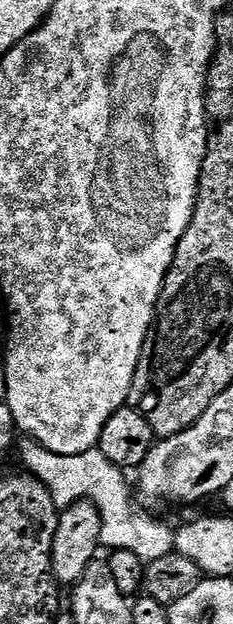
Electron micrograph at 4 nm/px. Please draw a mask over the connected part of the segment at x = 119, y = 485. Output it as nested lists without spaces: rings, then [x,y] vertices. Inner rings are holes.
[[[23,436],[22,438],[19,438],[17,440],[16,452],[17,451],[18,451],[18,455],[21,459],[21,461],[25,465],[25,467],[23,467],[23,468],[29,474],[37,476],[37,478],[39,480],[41,480],[41,482],[43,484],[45,484],[45,486],[48,488],[50,494],[52,494],[53,503],[56,504],[56,506],[58,507],[58,509],[60,511],[65,510],[67,507],[71,507],[72,504],[75,503],[76,499],[88,499],[91,502],[94,502],[96,504],[98,510],[100,510],[100,517],[101,517],[101,541],[100,541],[100,545],[103,548],[106,548],[107,550],[110,550],[110,551],[111,550],[118,550],[118,549],[127,549],[128,552],[135,553],[136,557],[139,557],[139,559],[141,559],[142,563],[145,563],[145,564],[151,563],[152,561],[158,561],[160,558],[162,558],[164,556],[168,556],[168,555],[173,554],[173,551],[174,551],[174,531],[173,531],[173,528],[172,527],[169,528],[168,526],[164,525],[162,522],[156,521],[156,520],[152,519],[150,516],[137,511],[137,509],[133,506],[134,503],[136,504],[136,499],[135,499],[131,484],[129,487],[128,481],[125,477],[125,475],[127,475],[127,474],[121,468],[112,465],[112,463],[110,461],[108,461],[108,459],[106,457],[104,457],[102,451],[99,450],[98,448],[94,448],[92,450],[86,450],[82,454],[74,454],[74,455],[56,454],[56,453],[52,453],[48,449],[44,449],[44,447],[42,445],[40,445],[38,442],[36,442],[35,439],[32,439],[29,436]]]

